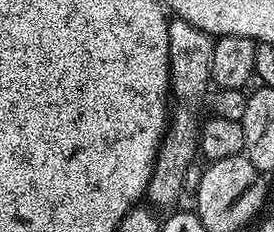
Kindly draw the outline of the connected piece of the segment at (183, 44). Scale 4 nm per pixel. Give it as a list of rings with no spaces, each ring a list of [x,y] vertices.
[[[178,17],[169,21],[169,89],[177,104],[172,104],[167,119],[165,134],[157,150],[157,159],[153,163],[153,172],[149,178],[147,199],[150,204],[165,205],[173,203],[183,195],[183,173],[198,158],[199,119],[196,119],[197,106],[205,99],[211,88],[211,57],[213,56],[214,36],[206,31],[195,29],[186,19]]]

